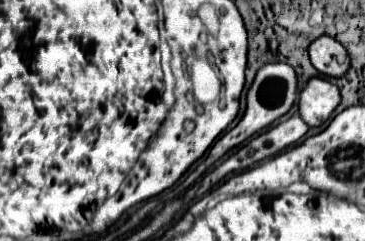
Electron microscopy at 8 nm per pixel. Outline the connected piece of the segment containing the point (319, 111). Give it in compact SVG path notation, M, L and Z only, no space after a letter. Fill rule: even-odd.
M313 76L299 92L299 116L309 126L321 126L337 108L339 88L321 76Z

